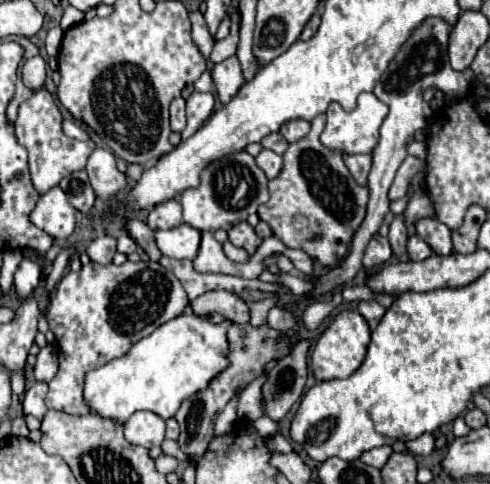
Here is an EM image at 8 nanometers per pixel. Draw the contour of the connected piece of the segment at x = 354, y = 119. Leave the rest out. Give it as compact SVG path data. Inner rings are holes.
M362 92L352 112L342 110L340 104L330 104L330 108L326 110L328 122L320 135L320 141L324 146L338 150L342 154L370 154L378 144L378 132L386 114L388 114L386 104L382 104L372 92Z

